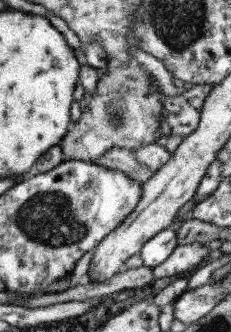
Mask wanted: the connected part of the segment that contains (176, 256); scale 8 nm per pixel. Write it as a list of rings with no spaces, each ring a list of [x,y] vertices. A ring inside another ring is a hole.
[[[192,243],[173,248],[170,256],[163,262],[152,269],[154,279],[160,277],[174,277],[175,275],[190,275],[189,271],[199,267],[201,261],[206,263],[208,260],[207,253],[209,249],[205,244]]]

